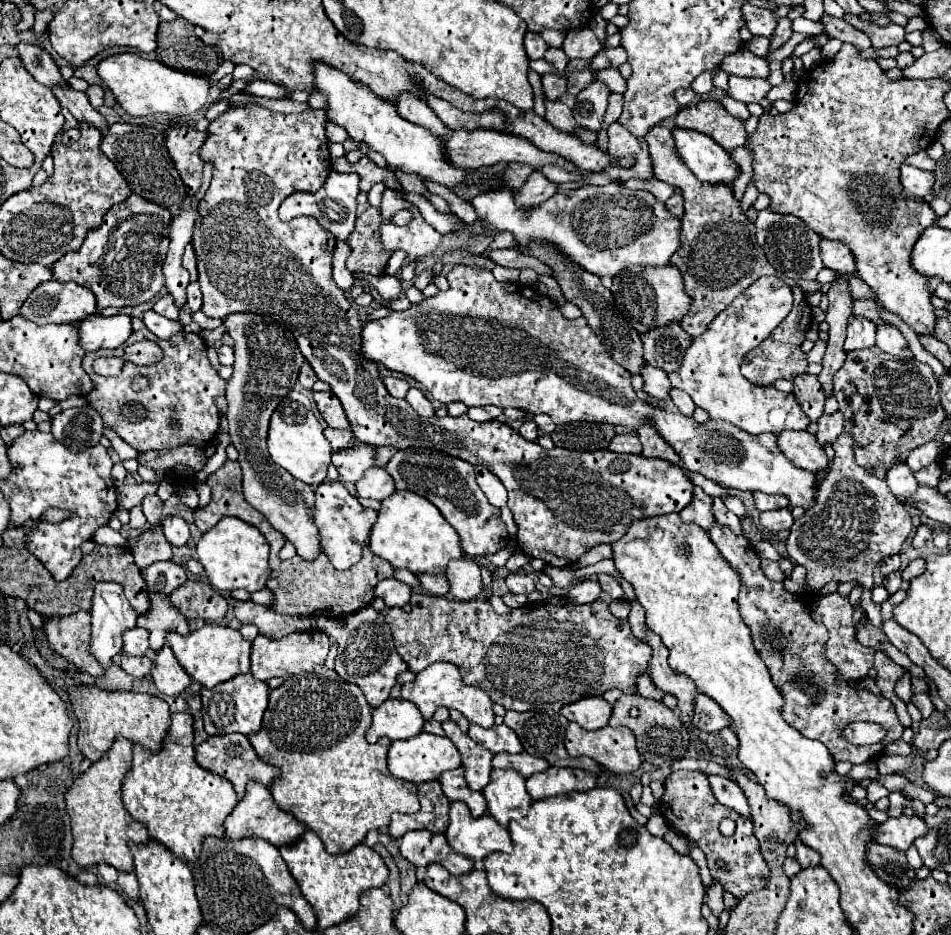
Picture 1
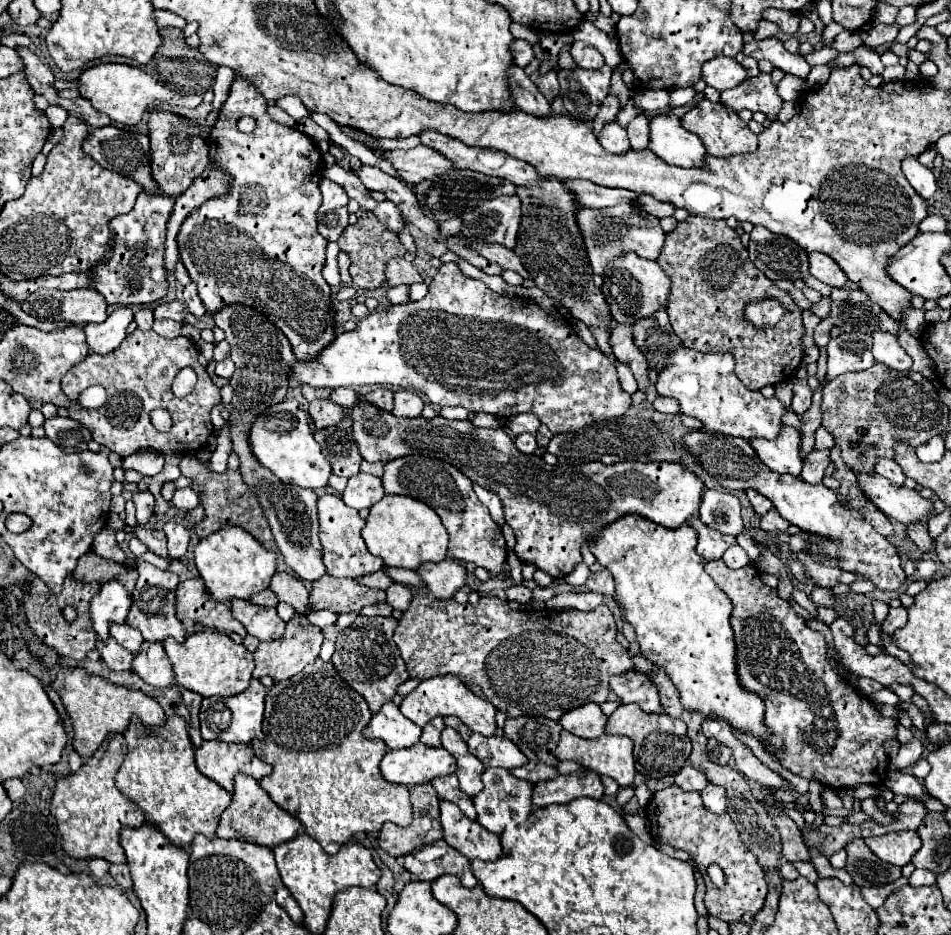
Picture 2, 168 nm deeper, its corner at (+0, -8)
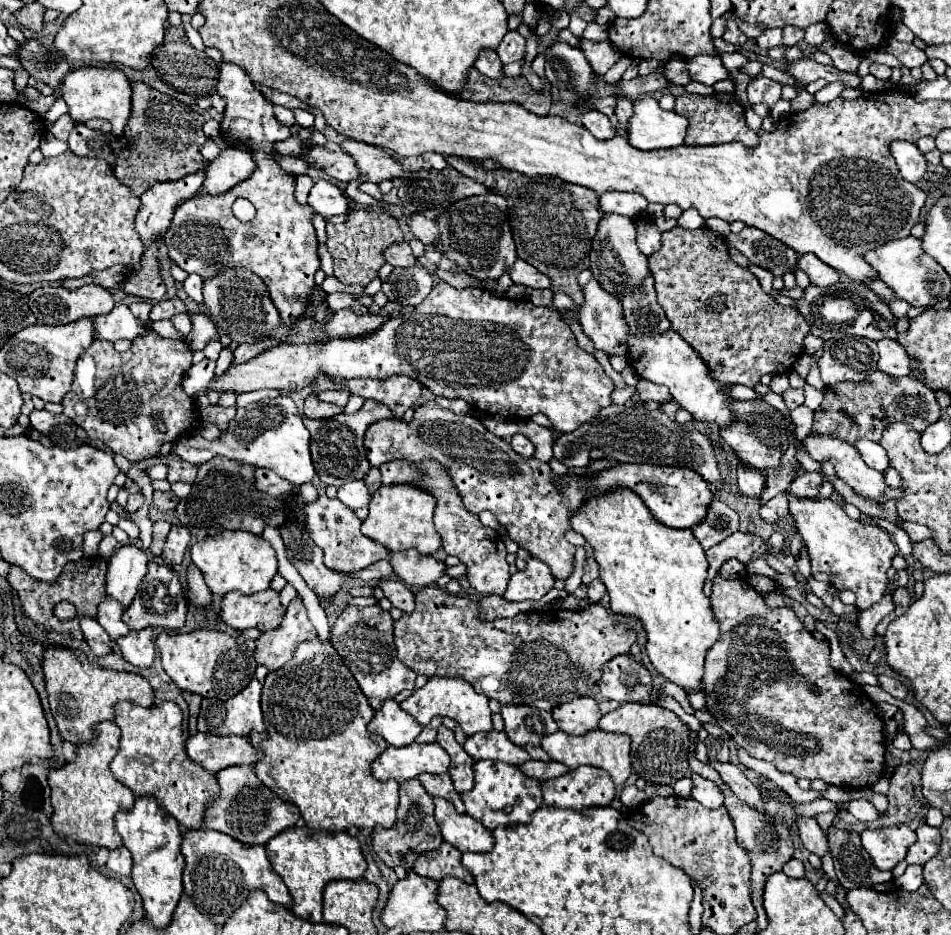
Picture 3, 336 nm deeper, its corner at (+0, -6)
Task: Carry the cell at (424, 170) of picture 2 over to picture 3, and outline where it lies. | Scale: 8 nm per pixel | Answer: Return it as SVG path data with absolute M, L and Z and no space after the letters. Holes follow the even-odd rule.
M346 140L340 146L344 148L344 152L348 152L356 160L358 170L362 172L362 180L348 182L348 186L346 186L348 196L354 196L352 192L364 180L368 180L368 182L396 180L404 174L402 164L394 156L390 156L384 148L378 148L378 146L372 146L372 144L362 144L362 142L356 142L356 140Z

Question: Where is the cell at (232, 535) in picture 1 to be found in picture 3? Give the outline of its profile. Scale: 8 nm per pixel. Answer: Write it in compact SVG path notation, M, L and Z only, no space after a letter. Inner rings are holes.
M222 530L216 536L208 536L196 542L190 548L190 554L192 562L204 574L204 580L214 596L216 594L224 596L232 590L240 590L242 594L256 594L268 590L270 580L278 572L278 560L274 548L262 536L242 530Z

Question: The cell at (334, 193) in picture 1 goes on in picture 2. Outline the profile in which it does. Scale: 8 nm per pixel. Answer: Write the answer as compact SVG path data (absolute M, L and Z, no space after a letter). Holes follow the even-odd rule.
M326 178L318 182L318 188L322 194L322 206L318 210L318 230L326 240L336 242L342 230L348 226L348 196L342 186Z

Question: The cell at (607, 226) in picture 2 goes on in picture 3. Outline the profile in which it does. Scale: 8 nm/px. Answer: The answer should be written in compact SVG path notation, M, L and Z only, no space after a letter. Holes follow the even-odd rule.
M648 216L636 218L636 232L638 232L638 248L642 254L650 256L652 252L658 252L660 232L658 232L652 218L648 218Z

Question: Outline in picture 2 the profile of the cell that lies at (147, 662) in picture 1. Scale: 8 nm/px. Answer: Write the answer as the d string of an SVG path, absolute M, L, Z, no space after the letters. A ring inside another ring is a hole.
M108 638L106 642L96 640L96 648L98 648L98 652L100 652L100 656L102 656L102 660L106 662L108 668L112 668L112 670L132 670L130 660L134 656L128 650L122 650L122 646L118 646L118 642L114 642L114 638Z

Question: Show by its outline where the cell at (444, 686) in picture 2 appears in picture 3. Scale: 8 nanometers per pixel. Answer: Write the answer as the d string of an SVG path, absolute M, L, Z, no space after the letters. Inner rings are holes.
M442 676L430 678L426 682L426 686L414 690L412 696L408 696L400 706L422 726L430 724L430 720L434 716L450 716L452 720L456 720L462 726L462 730L468 736L476 734L476 732L492 730L492 712L490 712L490 706L488 706L488 698L484 694L478 694L462 678L442 678Z

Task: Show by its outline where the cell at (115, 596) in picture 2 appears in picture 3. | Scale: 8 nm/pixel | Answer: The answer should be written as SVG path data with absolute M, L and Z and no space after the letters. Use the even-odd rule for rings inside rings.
M126 544L120 546L108 560L108 574L106 574L106 596L118 600L128 608L138 592L138 584L146 576L148 556L144 550Z

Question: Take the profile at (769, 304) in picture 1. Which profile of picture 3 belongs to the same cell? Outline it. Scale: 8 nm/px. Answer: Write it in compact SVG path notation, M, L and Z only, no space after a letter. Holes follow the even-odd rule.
M668 330L660 336L630 336L630 352L628 362L636 370L640 378L646 378L654 384L662 384L670 390L672 398L680 404L680 408L688 410L694 420L706 422L712 428L720 430L724 426L730 426L736 422L734 410L730 408L730 402L736 402L730 394L726 394L728 388L734 384L722 384L714 380L704 364L704 360L690 348L674 330Z

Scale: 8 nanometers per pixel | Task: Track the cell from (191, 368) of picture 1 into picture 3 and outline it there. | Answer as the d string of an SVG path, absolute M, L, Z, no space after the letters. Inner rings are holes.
M150 328L146 330L144 336L138 336L138 338L134 340L134 344L132 344L132 348L130 348L128 352L118 352L118 350L114 350L114 346L112 346L110 342L106 342L106 340L94 340L92 346L90 346L90 348L84 352L84 356L78 360L78 366L76 366L76 372L74 372L72 388L70 388L70 392L62 398L64 414L66 414L68 418L72 418L78 426L82 426L82 428L88 432L90 438L104 442L114 454L122 454L122 456L128 458L130 462L138 462L138 460L152 458L152 456L156 456L156 454L160 452L160 448L162 448L164 442L176 442L182 434L192 434L192 432L194 432L194 426L198 424L198 406L196 406L196 400L194 400L192 396L188 396L188 394L184 392L184 388L182 388L184 372L188 372L190 368L192 368L192 350L190 350L188 342L186 342L186 340L166 340L166 338L158 336L158 334L154 334ZM154 412L160 412L162 418L164 418L164 422L166 422L166 426L168 426L168 430L166 430L164 434L158 432L158 430L154 428L154 424L152 424L152 414L154 414Z

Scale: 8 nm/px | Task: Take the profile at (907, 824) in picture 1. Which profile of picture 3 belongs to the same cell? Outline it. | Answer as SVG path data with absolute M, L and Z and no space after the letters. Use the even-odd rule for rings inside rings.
M898 824L880 830L866 830L860 834L860 838L874 864L880 870L892 870L900 860L906 858L910 844L916 840L916 832L904 824Z

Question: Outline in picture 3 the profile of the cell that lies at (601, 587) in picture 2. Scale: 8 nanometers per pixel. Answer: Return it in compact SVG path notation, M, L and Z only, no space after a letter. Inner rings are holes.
M588 558L588 560L586 560L586 572L584 572L584 576L582 576L582 582L584 582L584 584L590 584L592 580L598 580L598 578L600 578L598 564L596 564L594 558Z

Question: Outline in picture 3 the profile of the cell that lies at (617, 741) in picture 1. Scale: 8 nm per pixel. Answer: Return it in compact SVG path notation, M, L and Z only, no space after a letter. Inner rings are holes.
M558 730L558 732L554 732L542 740L542 748L550 754L552 760L562 762L568 768L578 768L582 764L590 764L590 766L606 770L616 786L622 786L632 772L630 736L626 736L626 734L608 734L604 730L594 730L594 732L588 732L584 736L572 736L572 734Z

